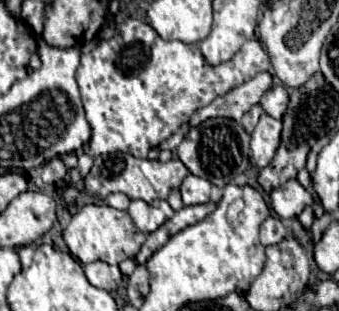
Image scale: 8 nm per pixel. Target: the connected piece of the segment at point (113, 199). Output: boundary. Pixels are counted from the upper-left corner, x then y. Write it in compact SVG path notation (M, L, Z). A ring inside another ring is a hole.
M111 193L103 199L103 205L109 205L109 207L115 207L115 209L127 209L129 207L129 197L123 195L123 193Z

